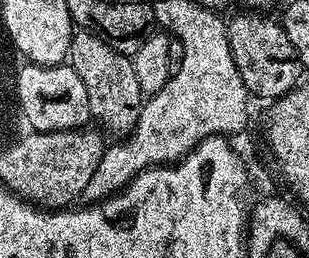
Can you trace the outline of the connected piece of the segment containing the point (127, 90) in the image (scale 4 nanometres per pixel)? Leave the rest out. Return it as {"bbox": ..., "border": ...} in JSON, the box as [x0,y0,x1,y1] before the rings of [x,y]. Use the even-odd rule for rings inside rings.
{"bbox":[67,30,143,136],"border":[[[77,30],[71,40],[67,62],[79,72],[79,80],[83,80],[83,88],[87,88],[90,115],[98,118],[111,133],[117,134],[113,136],[128,135],[135,128],[143,105],[143,93],[135,76],[132,57],[115,52],[115,48],[103,44],[99,36]]]}

